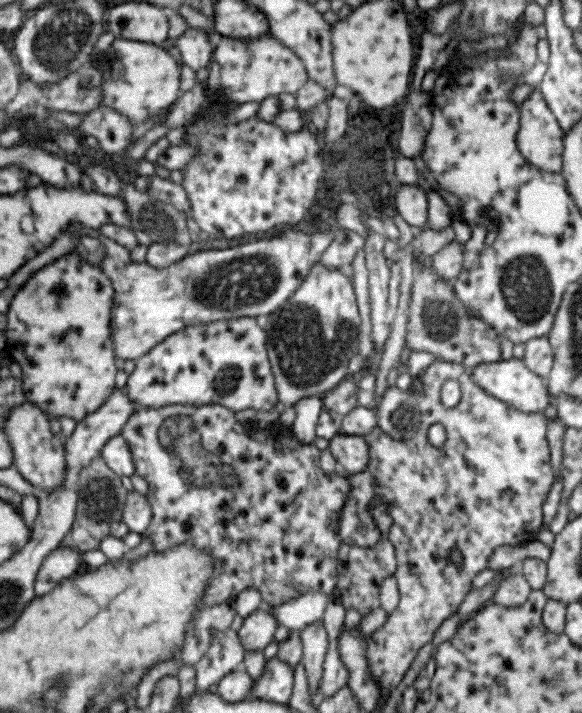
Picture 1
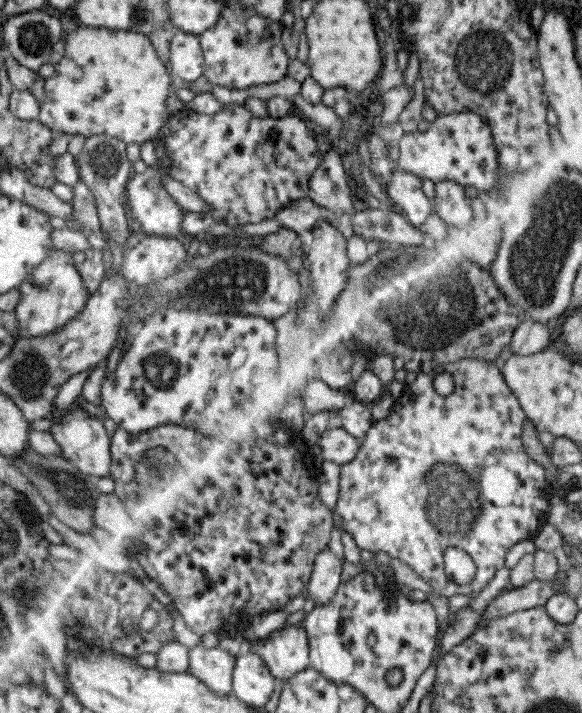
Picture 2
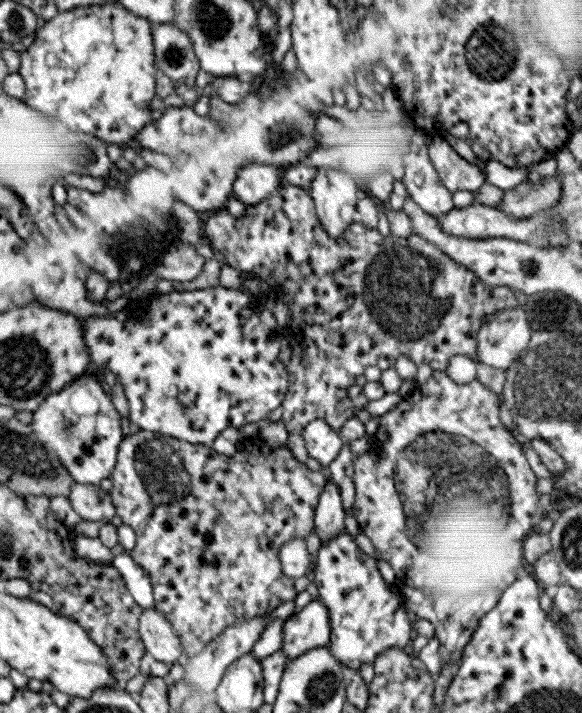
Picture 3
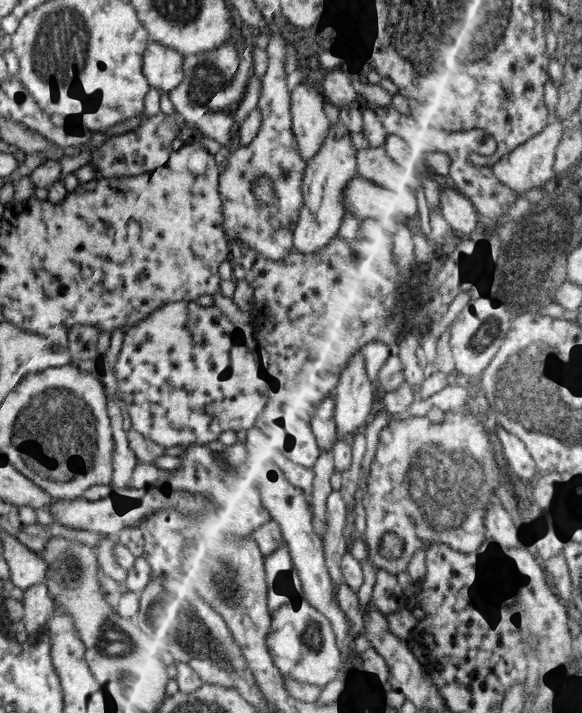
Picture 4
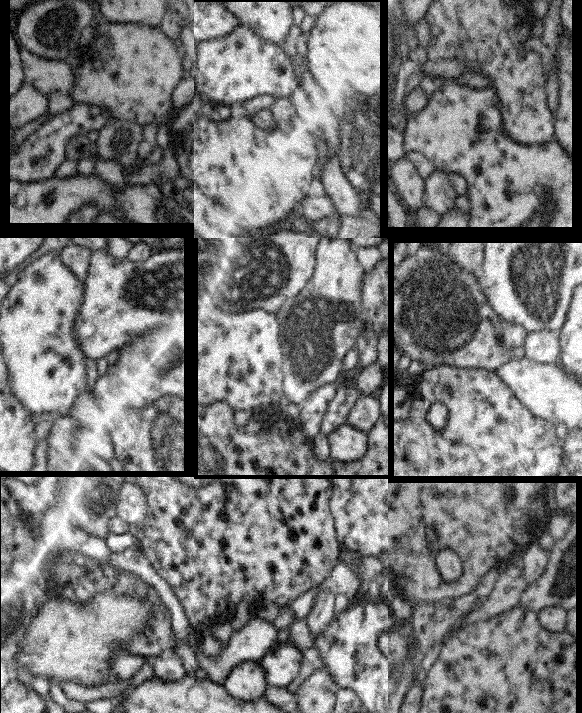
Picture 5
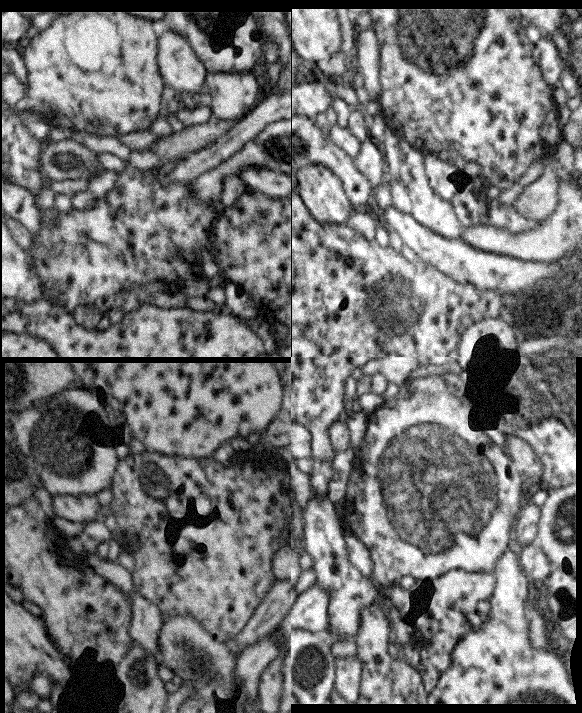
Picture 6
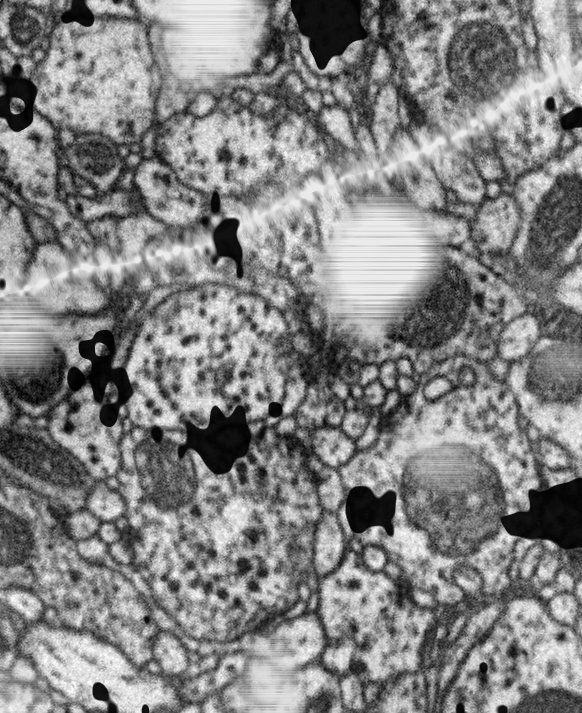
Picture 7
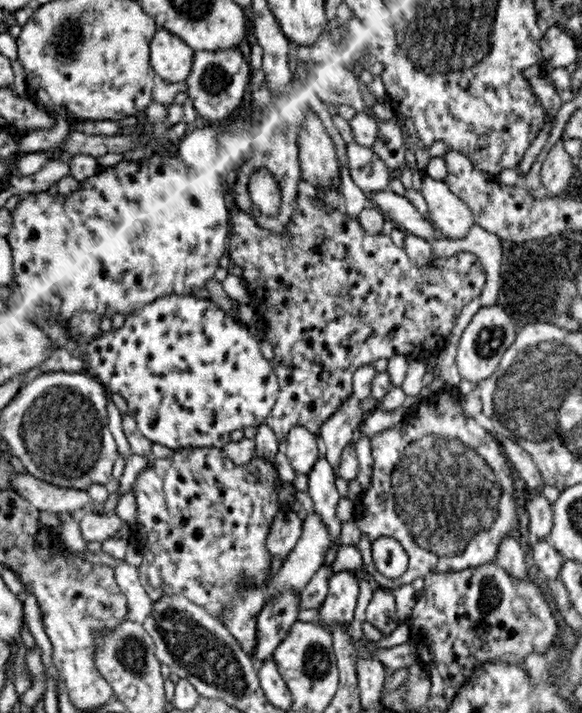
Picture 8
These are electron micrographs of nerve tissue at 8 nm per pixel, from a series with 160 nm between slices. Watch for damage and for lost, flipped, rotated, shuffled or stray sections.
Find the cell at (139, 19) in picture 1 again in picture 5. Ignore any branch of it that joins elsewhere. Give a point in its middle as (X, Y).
(136, 4)

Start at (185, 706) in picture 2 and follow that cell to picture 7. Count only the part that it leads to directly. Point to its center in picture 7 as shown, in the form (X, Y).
(87, 671)

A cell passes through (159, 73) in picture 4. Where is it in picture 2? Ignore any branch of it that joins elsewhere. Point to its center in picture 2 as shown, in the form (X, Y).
(185, 54)

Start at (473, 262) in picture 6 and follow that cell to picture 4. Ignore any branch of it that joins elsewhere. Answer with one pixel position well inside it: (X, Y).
(362, 198)

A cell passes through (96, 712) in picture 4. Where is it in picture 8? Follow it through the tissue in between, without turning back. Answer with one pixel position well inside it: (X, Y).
(77, 600)

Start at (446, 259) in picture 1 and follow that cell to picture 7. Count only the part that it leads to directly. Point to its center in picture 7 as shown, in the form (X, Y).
(493, 227)

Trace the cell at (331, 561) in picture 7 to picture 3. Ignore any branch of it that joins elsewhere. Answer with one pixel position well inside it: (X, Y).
(329, 516)

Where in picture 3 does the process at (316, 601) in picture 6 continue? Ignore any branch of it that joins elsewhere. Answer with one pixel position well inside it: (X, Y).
(310, 629)

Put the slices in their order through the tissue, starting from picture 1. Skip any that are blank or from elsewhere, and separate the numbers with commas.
1, 5, 2, 7, 3, 6, 8, 4

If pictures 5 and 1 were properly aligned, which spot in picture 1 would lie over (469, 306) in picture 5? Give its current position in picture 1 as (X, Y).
(459, 307)

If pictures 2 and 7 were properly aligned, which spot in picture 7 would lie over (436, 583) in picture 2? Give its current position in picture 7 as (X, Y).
(437, 585)

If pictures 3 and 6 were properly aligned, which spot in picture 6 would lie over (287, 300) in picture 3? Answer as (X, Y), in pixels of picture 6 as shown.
(283, 315)

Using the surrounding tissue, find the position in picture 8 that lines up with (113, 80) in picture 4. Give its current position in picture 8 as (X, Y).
(117, 70)

